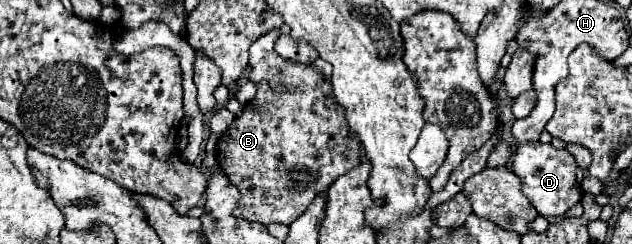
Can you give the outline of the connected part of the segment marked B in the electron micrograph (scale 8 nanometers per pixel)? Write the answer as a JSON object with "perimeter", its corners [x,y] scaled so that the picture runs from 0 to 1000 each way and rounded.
{"perimeter":[[[426,123],[400,172],[394,197],[394,328],[407,344],[407,385],[388,426],[381,484],[372,475],[366,516],[343,574],[343,656],[356,721],[378,770],[378,828],[369,861],[372,893],[384,893],[410,918],[451,918],[457,926],[473,893],[486,844],[533,738],[533,721],[565,680],[568,574],[546,500],[546,459],[527,418],[524,336],[511,328],[495,262],[464,262],[448,246],[432,205],[432,164],[441,156],[441,123]]]}

